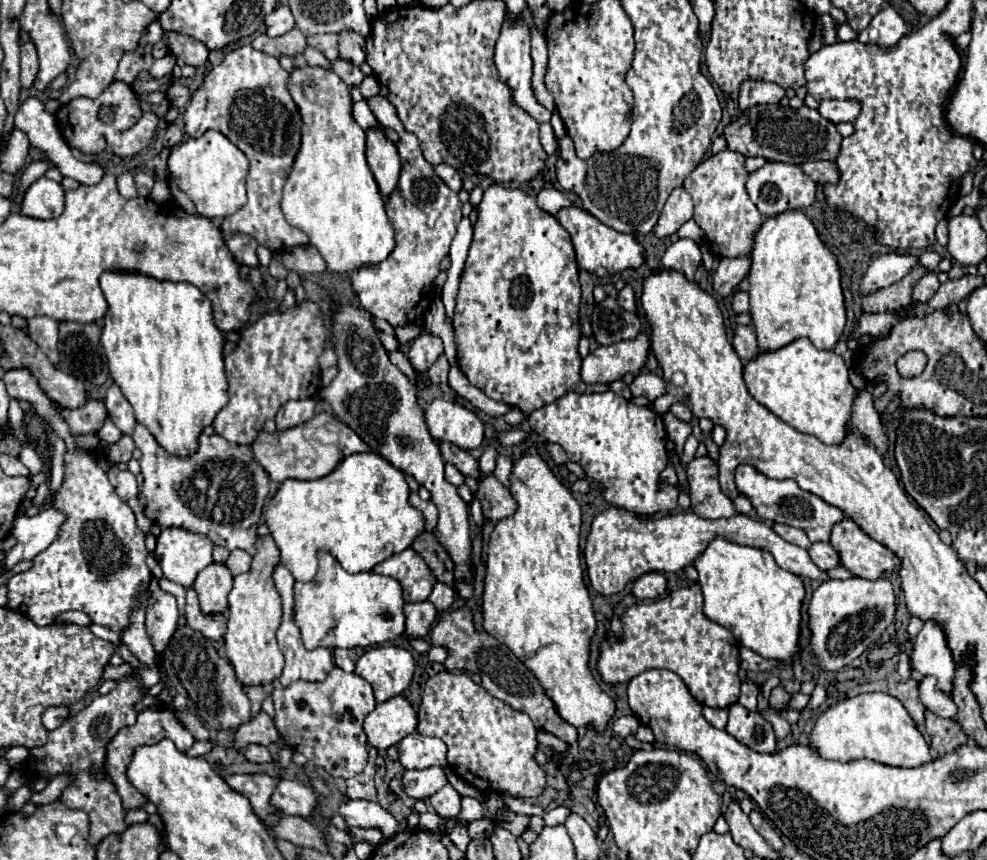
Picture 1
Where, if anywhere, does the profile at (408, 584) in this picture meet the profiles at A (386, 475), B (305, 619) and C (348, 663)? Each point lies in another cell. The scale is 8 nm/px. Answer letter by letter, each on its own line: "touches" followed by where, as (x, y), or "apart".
A: touches (391, 556)
B: touches (395, 580)
C: apart

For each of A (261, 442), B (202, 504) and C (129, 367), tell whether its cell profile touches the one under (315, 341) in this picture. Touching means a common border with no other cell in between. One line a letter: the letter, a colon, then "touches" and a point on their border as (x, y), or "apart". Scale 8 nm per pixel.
A: touches (256, 436)
B: touches (231, 442)
C: touches (226, 389)

